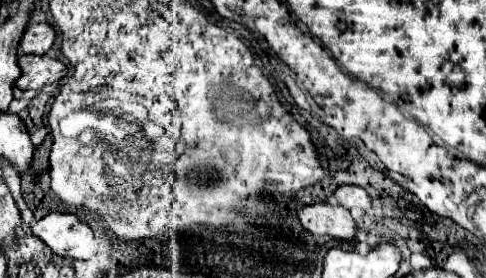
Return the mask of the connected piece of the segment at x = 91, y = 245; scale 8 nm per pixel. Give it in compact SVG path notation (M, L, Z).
M51 212L31 226L55 254L71 260L87 260L95 254L95 234L75 214Z

